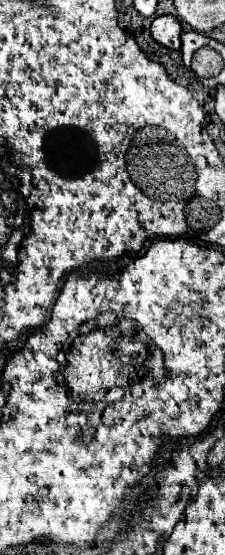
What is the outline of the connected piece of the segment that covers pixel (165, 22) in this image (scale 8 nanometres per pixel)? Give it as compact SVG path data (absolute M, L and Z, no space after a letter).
M158 16L152 22L150 32L152 32L152 38L158 44L162 44L166 48L172 48L172 50L178 50L180 48L182 28L180 28L180 22L174 16Z

